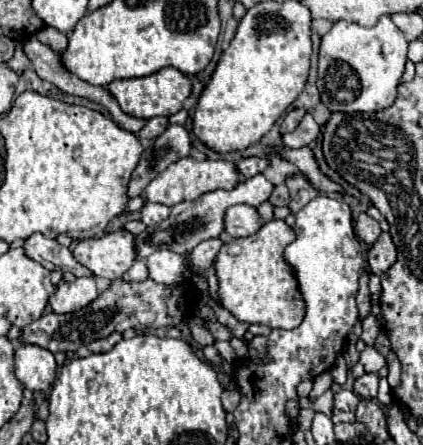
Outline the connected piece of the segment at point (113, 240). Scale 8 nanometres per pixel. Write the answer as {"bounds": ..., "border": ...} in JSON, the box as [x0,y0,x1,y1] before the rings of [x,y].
{"bounds":[72,230,135,280],"border":[[[117,230],[101,238],[81,240],[72,250],[77,262],[93,270],[95,276],[109,280],[121,278],[135,262],[135,236],[127,230]]]}

